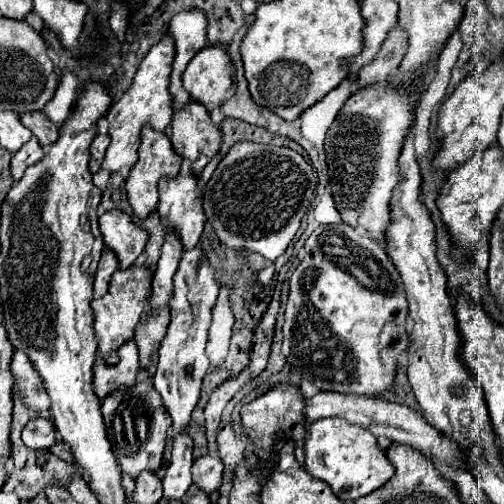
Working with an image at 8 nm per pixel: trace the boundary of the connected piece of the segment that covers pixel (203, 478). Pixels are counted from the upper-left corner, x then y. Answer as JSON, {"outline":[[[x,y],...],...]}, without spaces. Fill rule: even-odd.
{"outline":[[[204,455],[204,457],[198,457],[192,465],[192,481],[204,491],[220,489],[222,471],[224,471],[224,463],[220,457]]]}

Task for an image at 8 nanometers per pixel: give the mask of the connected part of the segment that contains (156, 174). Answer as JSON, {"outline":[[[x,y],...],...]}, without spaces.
{"outline":[[[148,125],[148,127],[144,127],[142,133],[144,135],[142,135],[142,145],[138,149],[138,161],[130,169],[130,175],[126,179],[126,191],[128,191],[128,201],[134,209],[134,213],[140,219],[146,219],[158,205],[158,181],[160,181],[160,177],[162,175],[174,177],[180,171],[182,157],[172,149],[172,143],[164,131],[156,131]]]}

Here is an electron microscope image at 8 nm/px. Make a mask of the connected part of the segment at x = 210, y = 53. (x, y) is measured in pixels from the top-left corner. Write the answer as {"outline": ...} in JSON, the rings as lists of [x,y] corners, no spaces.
{"outline":[[[220,45],[200,49],[188,63],[182,81],[194,101],[206,105],[208,111],[218,109],[236,91],[234,65],[228,49],[220,49]]]}

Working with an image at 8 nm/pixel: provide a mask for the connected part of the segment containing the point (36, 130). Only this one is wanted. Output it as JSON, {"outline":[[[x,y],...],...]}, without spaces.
{"outline":[[[40,111],[26,113],[20,117],[22,123],[38,137],[40,145],[52,145],[58,139],[58,127]]]}

